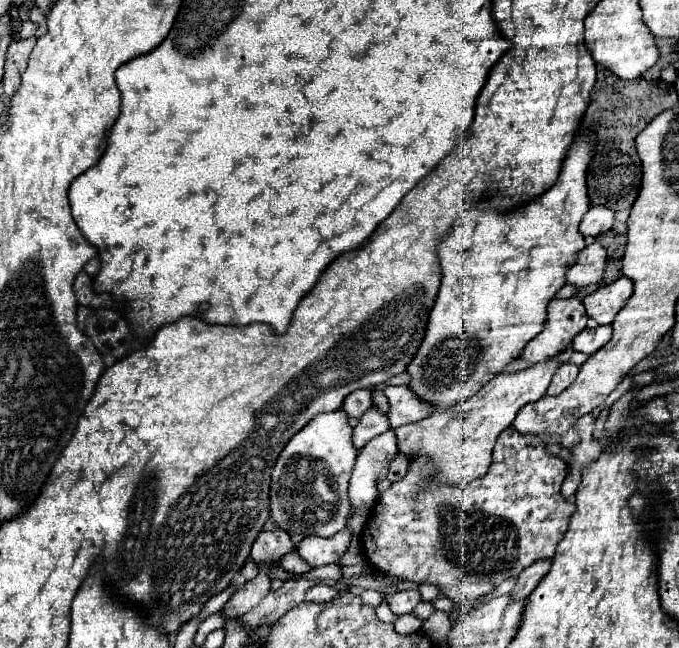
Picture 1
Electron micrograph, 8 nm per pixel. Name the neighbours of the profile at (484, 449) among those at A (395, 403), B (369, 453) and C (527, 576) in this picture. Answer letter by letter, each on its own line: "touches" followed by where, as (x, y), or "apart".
A: touches (415, 421)
B: touches (395, 440)
C: apart

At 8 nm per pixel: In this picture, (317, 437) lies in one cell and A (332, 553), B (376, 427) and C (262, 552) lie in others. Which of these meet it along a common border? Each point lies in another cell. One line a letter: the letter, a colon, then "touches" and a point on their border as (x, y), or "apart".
A: touches (325, 537)
B: touches (352, 439)
C: touches (284, 531)

